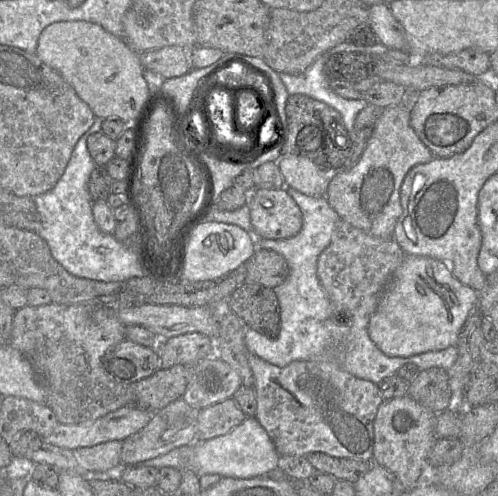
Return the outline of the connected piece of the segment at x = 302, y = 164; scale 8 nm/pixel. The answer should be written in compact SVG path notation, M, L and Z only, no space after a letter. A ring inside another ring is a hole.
M282 155L278 167L285 185L311 197L326 196L329 176L304 156Z

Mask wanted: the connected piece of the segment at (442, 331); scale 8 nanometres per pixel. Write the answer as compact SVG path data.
M406 255L381 294L368 334L389 357L411 357L456 346L461 328L478 308L478 298L479 292L461 283L447 263Z

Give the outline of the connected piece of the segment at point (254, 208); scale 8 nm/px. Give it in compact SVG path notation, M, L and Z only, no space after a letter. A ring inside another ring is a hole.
M255 188L247 192L253 233L258 238L280 240L294 237L303 225L302 212L283 188Z

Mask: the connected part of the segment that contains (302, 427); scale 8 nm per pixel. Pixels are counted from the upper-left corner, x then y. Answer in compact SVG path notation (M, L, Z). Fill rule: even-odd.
M248 353L248 363L254 376L257 409L254 417L266 430L276 451L284 456L306 456L324 453L335 458L371 461L373 457L373 423L382 398L377 384L344 371L337 362L294 361L286 367L272 365Z

